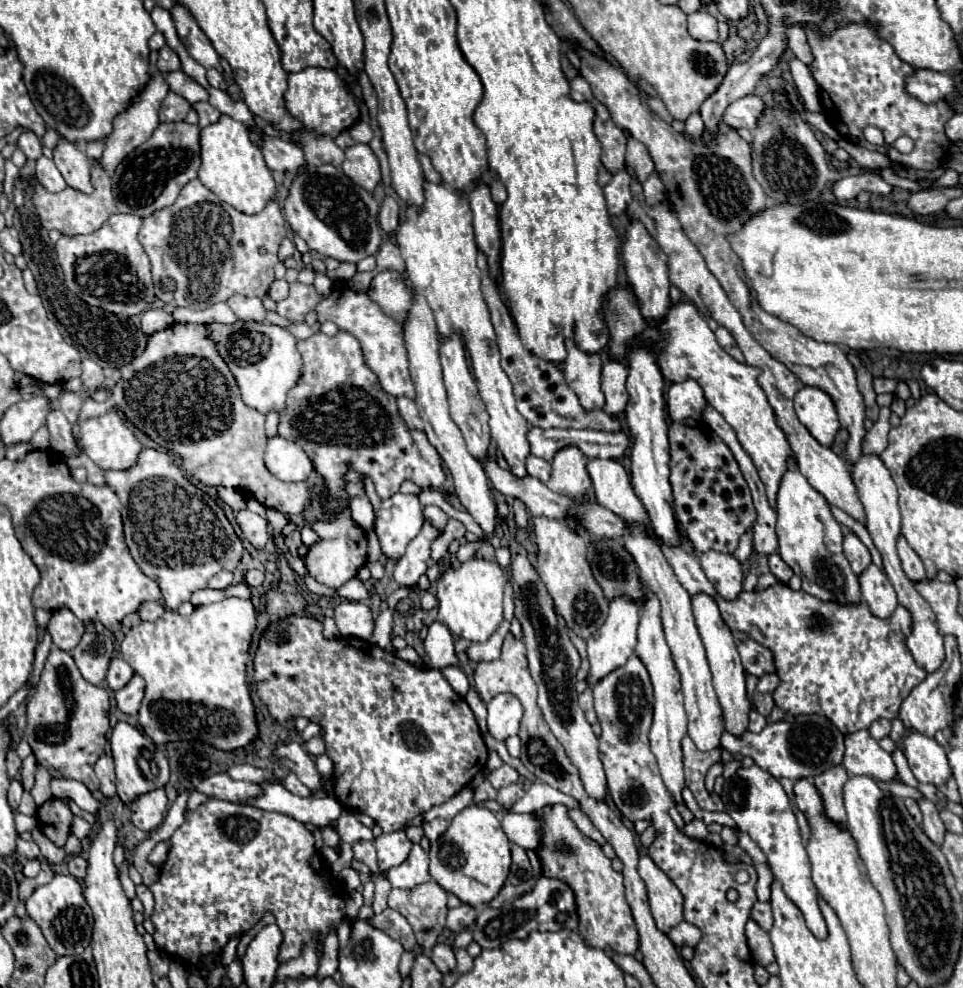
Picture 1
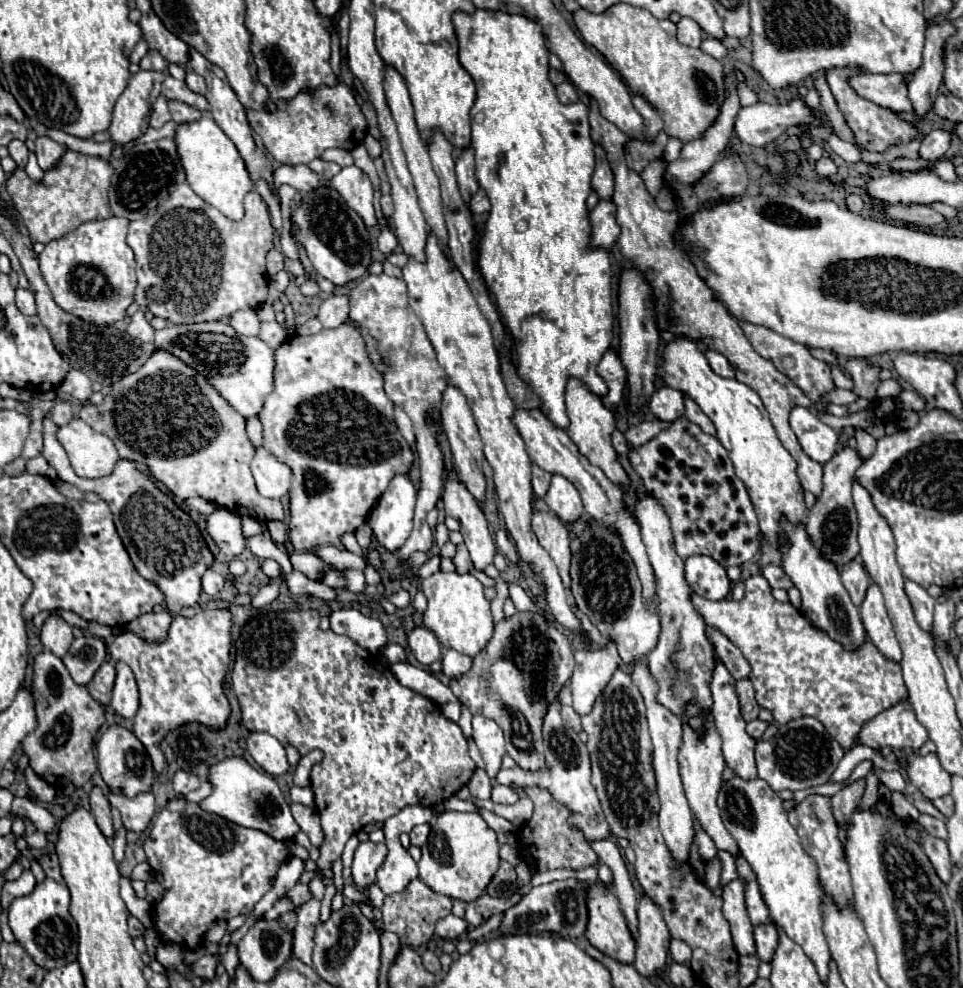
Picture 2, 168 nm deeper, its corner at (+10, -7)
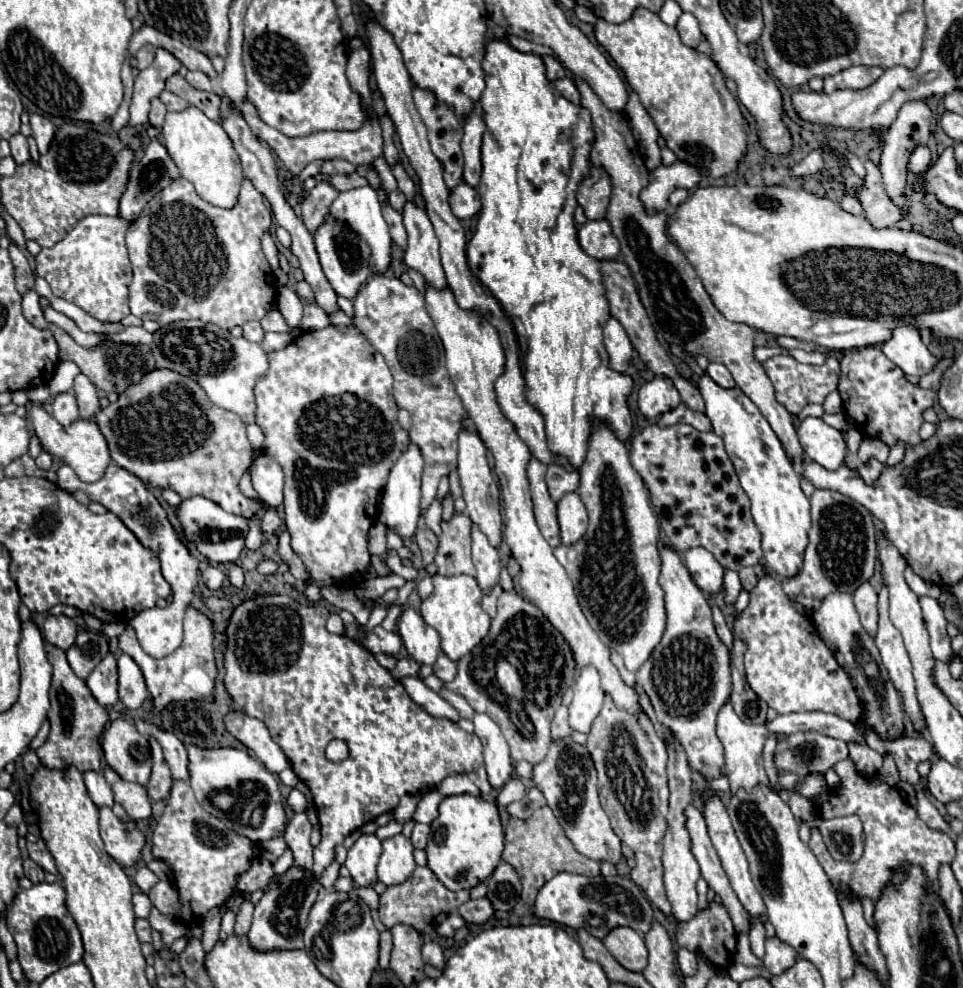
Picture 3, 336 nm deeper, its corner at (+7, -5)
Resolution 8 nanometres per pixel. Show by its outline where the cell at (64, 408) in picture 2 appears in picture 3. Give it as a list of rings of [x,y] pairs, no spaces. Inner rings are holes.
[[[64,392],[64,394],[56,394],[54,402],[52,402],[52,416],[62,424],[62,426],[70,426],[72,422],[78,420],[78,404],[76,404],[76,396],[72,392]]]

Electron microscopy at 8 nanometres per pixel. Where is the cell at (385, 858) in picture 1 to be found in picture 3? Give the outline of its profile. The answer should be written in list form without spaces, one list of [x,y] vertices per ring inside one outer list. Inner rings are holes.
[[[362,834],[350,848],[344,866],[358,886],[370,886],[376,882],[376,864],[382,846],[374,834]]]

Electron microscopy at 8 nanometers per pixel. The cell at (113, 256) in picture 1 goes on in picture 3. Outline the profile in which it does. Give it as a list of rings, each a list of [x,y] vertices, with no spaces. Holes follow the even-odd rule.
[[[86,216],[56,246],[40,250],[36,256],[36,274],[50,284],[54,296],[80,306],[98,320],[120,322],[130,314],[128,286],[132,268],[124,246],[128,226],[120,216]]]

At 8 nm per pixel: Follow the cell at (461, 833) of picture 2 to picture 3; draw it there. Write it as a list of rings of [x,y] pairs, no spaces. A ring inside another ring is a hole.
[[[474,794],[446,796],[438,806],[438,816],[432,820],[426,854],[428,868],[448,890],[470,890],[484,882],[500,862],[504,850],[504,830],[494,802]]]

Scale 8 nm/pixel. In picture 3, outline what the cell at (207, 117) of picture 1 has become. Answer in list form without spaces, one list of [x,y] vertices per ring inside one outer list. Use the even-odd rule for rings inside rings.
[[[164,90],[164,92],[160,94],[160,100],[162,100],[164,106],[166,106],[168,110],[172,110],[172,112],[180,112],[180,110],[184,110],[184,108],[188,106],[188,102],[186,102],[184,98],[180,98],[180,96],[176,96],[176,94],[168,92],[168,90]]]

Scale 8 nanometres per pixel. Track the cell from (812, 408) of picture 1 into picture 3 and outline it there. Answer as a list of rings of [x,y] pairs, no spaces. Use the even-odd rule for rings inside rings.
[[[806,418],[800,422],[798,438],[806,458],[818,462],[826,470],[836,470],[844,464],[846,442],[842,434],[822,418]]]

